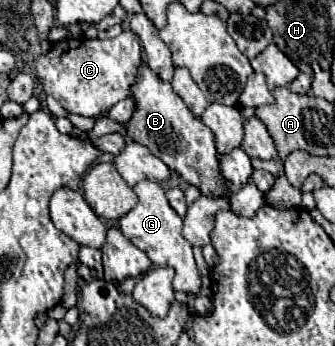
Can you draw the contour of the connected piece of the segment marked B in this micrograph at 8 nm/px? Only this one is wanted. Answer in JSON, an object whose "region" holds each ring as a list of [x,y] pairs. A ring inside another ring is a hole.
{"region":[[[142,64],[138,68],[138,76],[132,84],[130,96],[134,98],[134,114],[126,124],[126,134],[134,142],[146,146],[170,170],[178,172],[188,184],[198,186],[204,196],[222,196],[226,186],[218,170],[214,134],[210,134],[210,128],[190,112],[184,100],[172,90],[170,82],[164,82],[156,72]]]}

